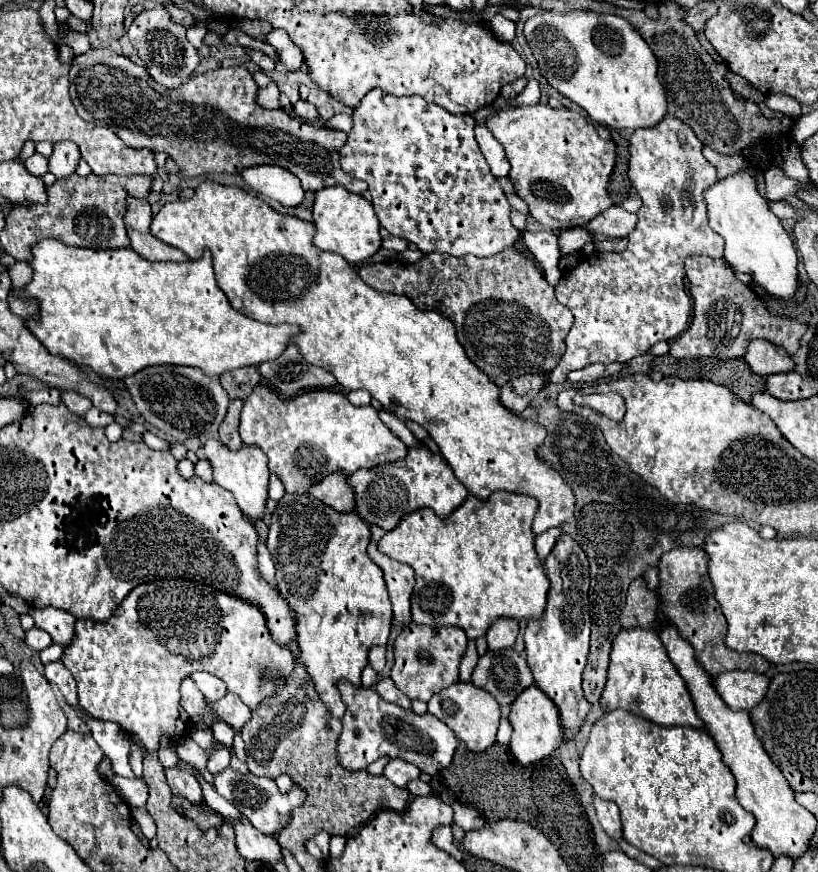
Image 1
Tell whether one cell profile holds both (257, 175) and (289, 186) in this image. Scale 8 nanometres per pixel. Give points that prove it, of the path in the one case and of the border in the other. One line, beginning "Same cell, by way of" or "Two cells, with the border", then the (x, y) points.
Same cell, by way of (273, 180)

